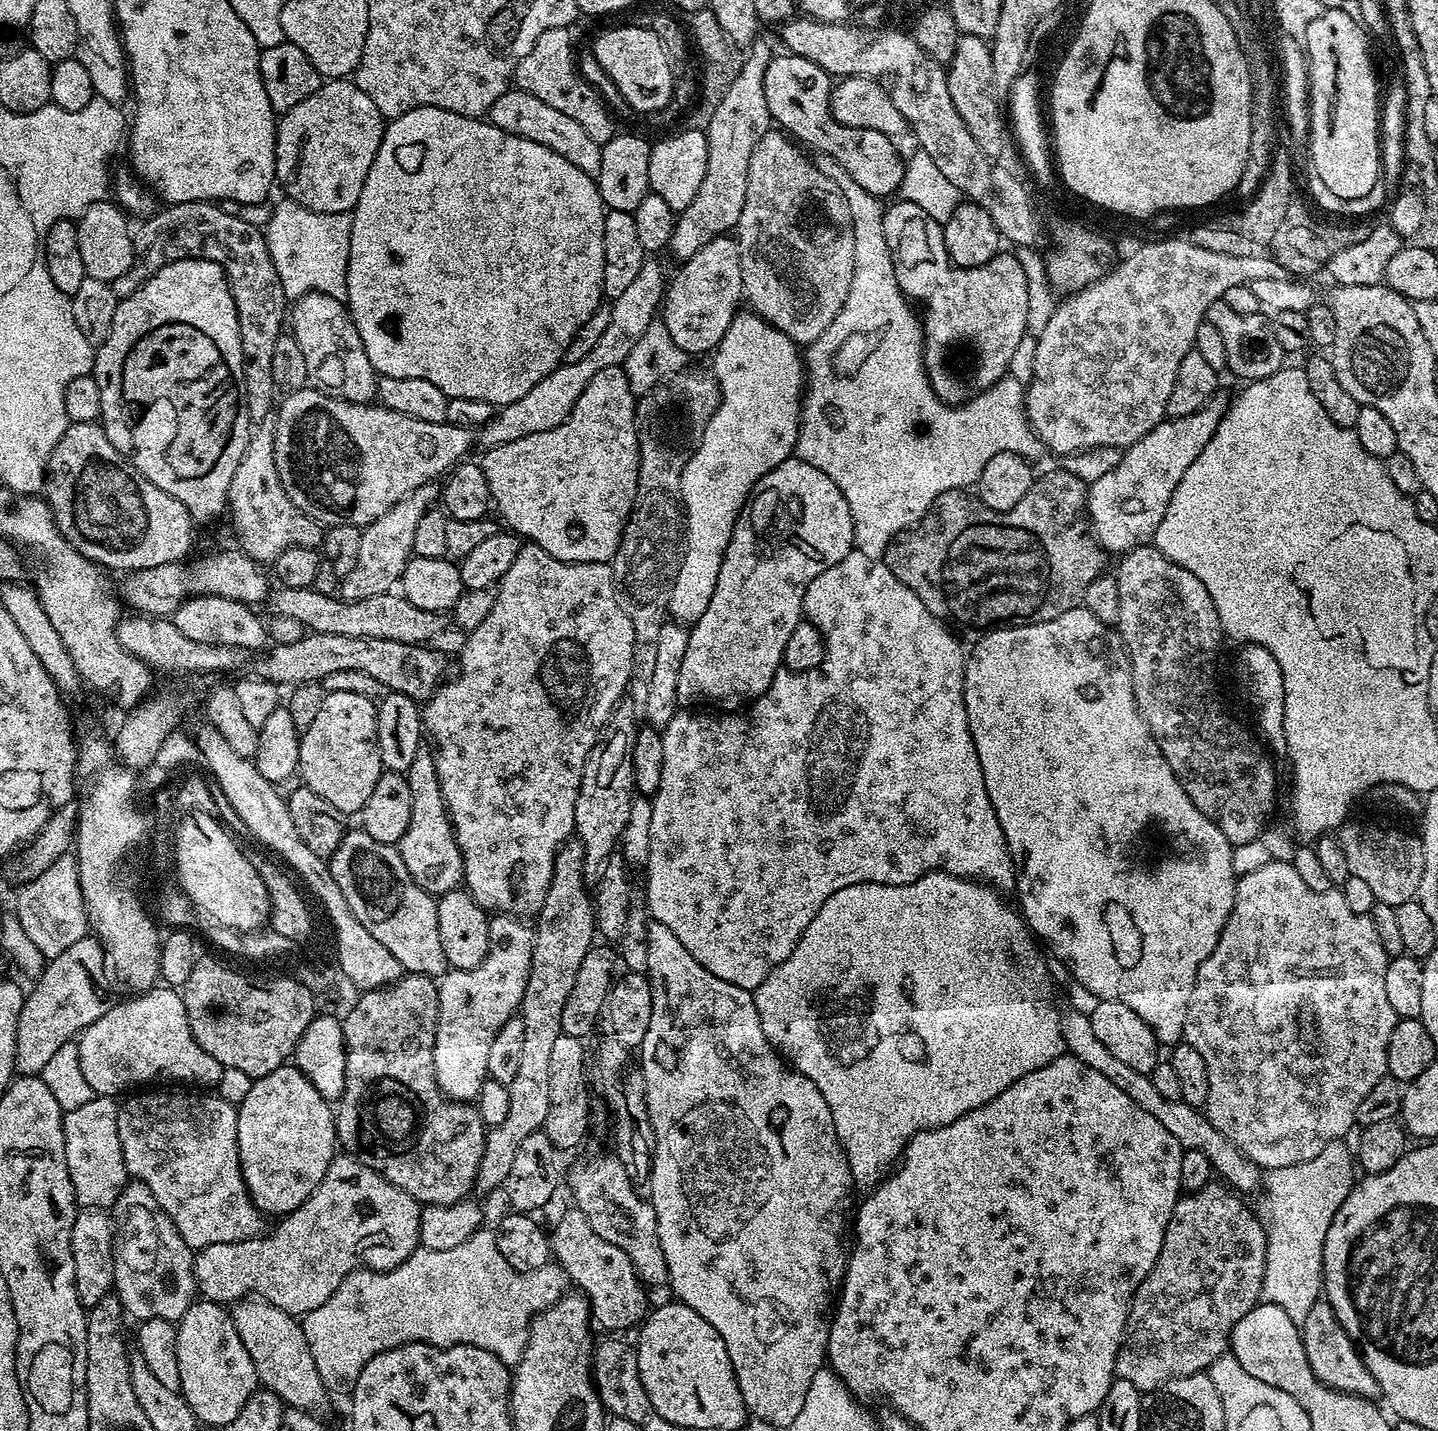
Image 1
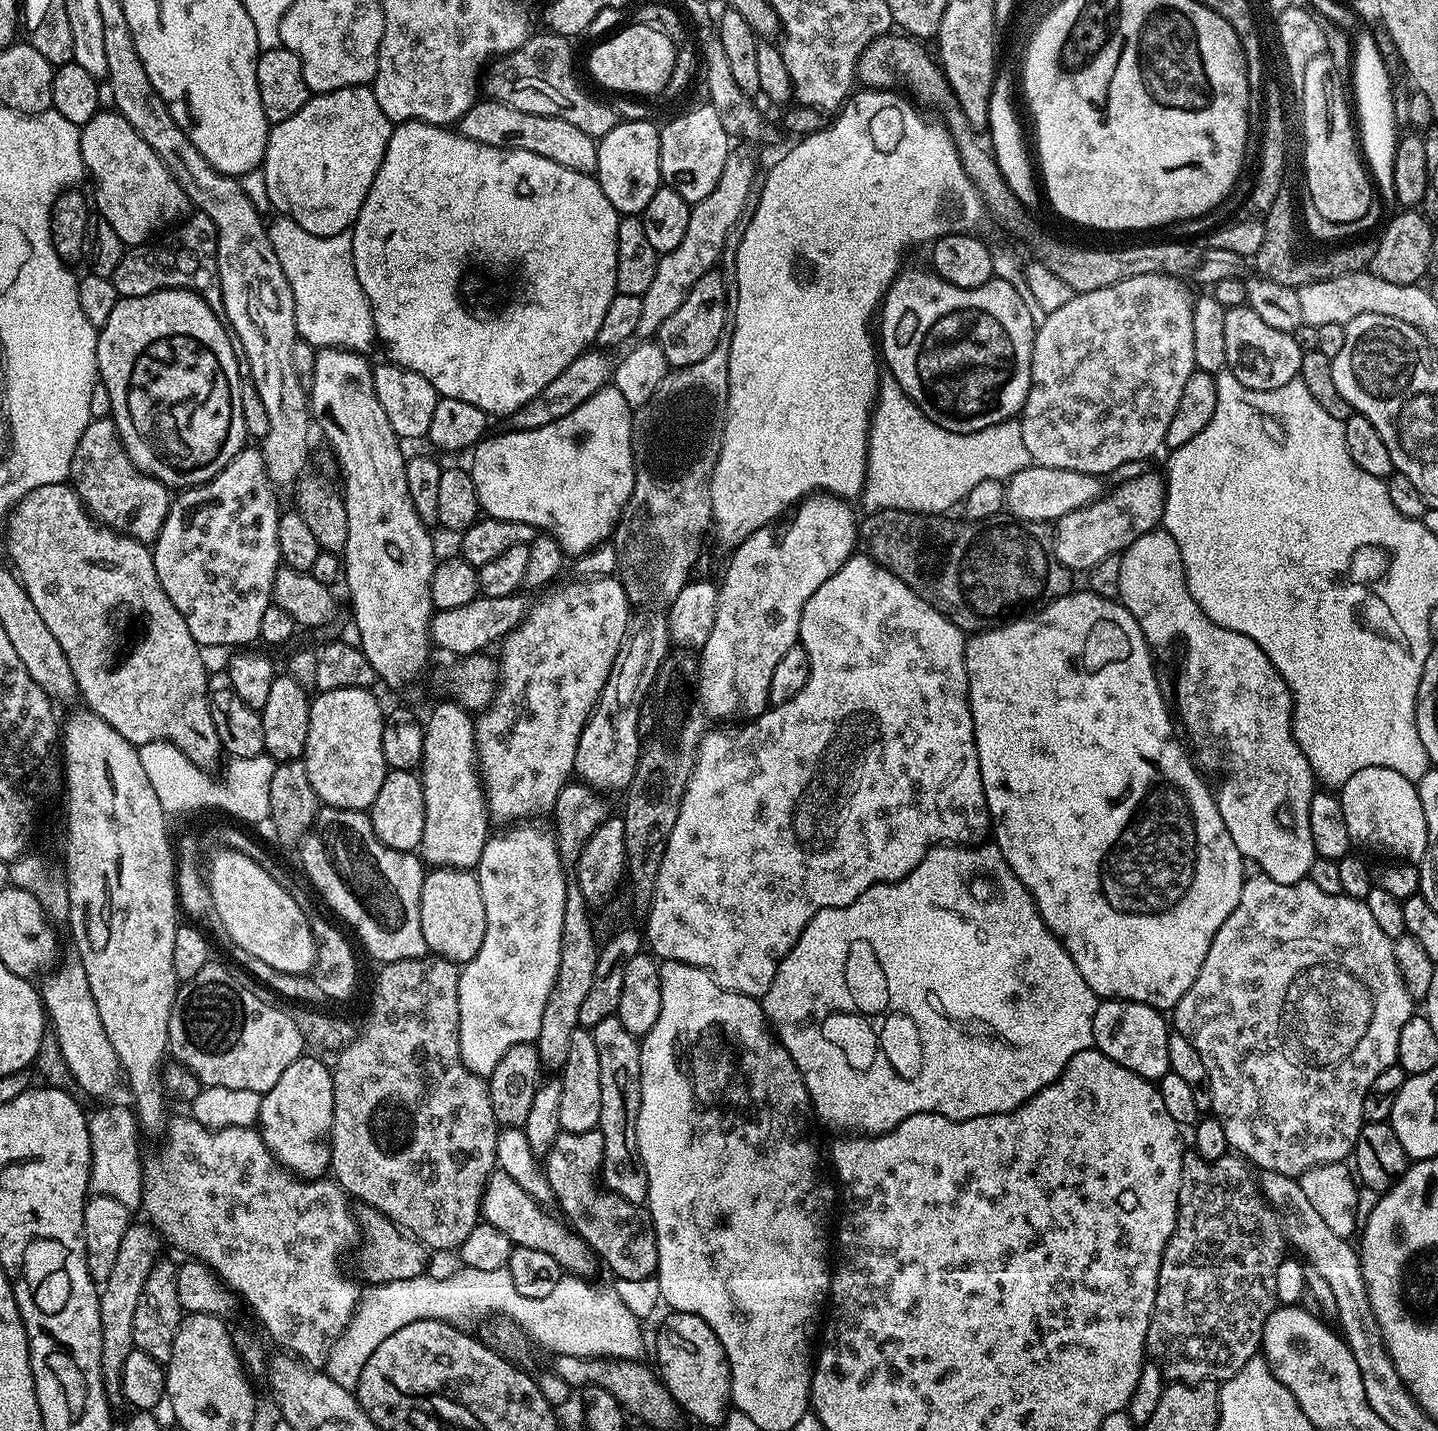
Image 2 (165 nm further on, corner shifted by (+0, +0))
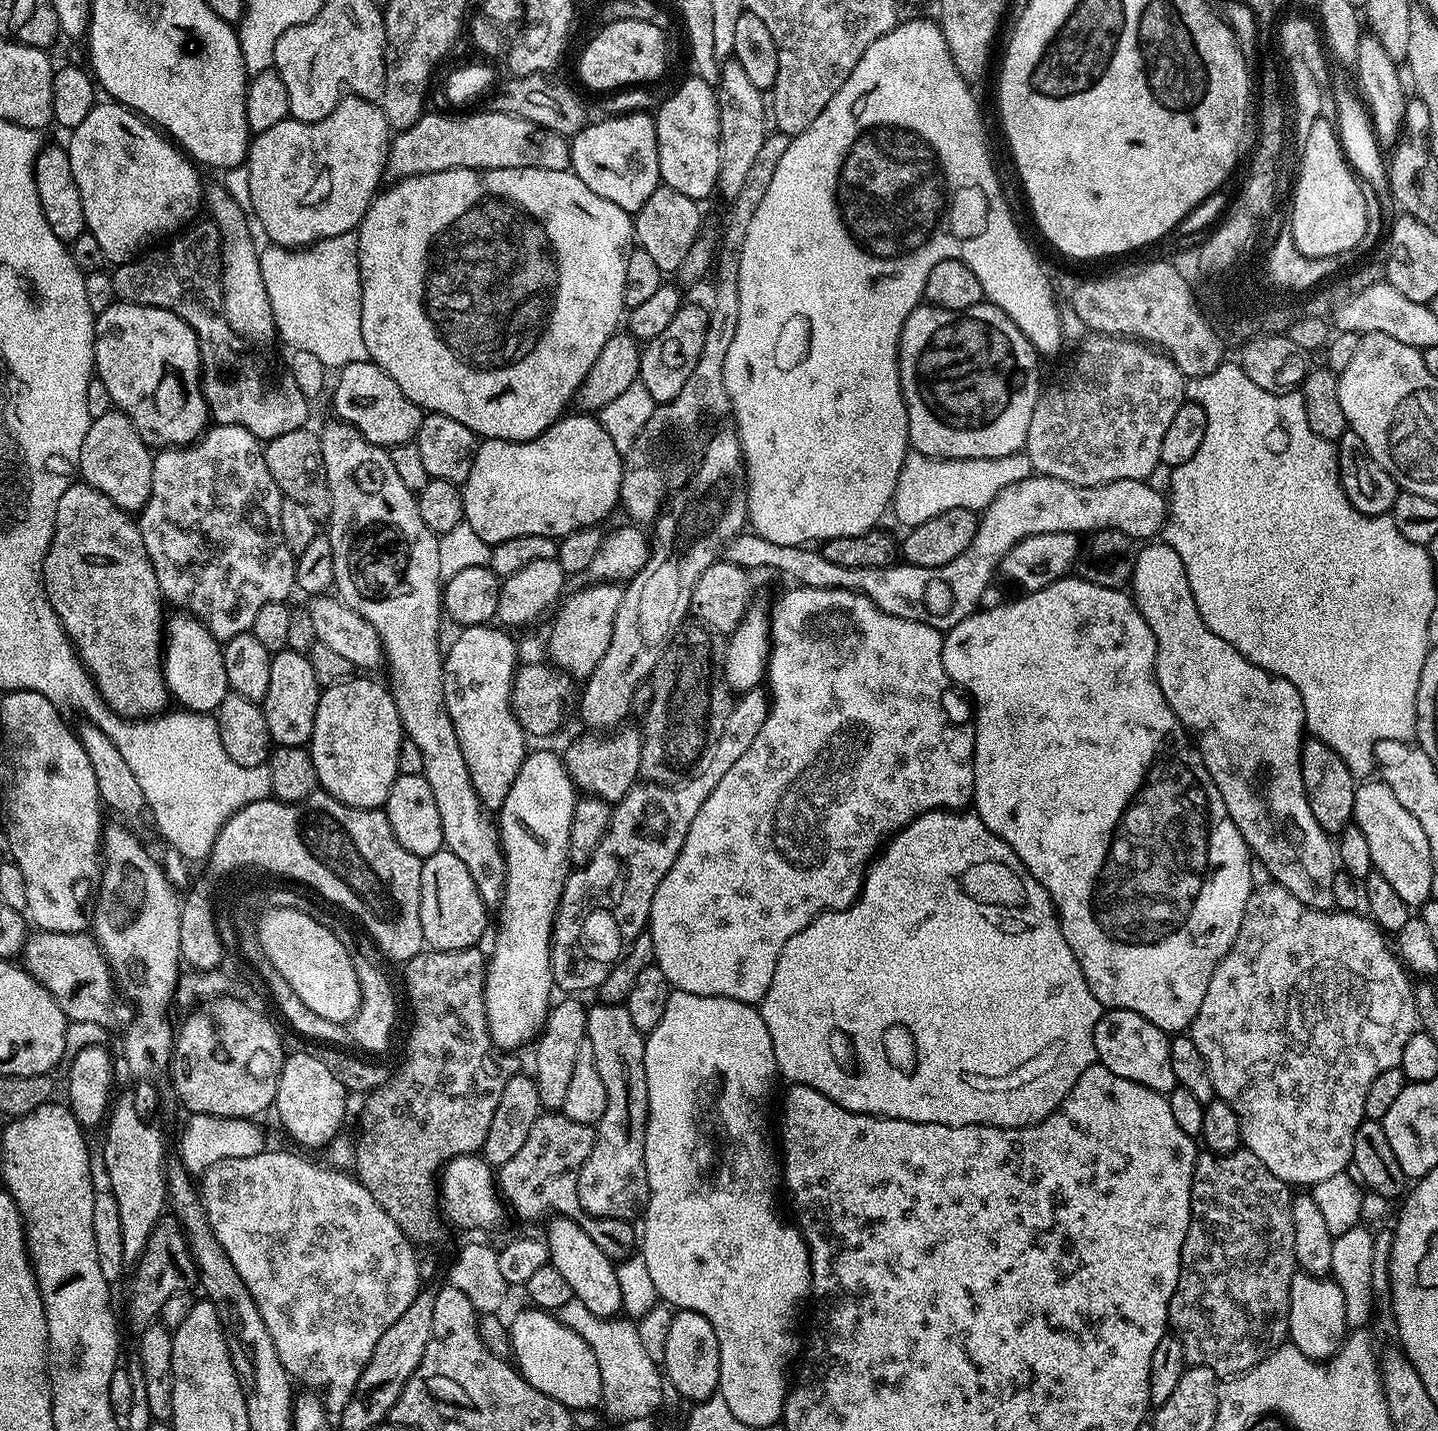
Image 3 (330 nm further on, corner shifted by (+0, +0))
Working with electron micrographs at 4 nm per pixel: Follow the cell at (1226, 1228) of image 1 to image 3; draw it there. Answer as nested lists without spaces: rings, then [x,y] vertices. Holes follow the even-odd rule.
[[[1241,1150],[1225,1156],[1217,1156],[1214,1152],[1201,1151],[1196,1157],[1196,1169],[1192,1175],[1192,1221],[1186,1230],[1184,1245],[1180,1251],[1180,1277],[1174,1290],[1174,1298],[1170,1298],[1168,1307],[1168,1323],[1171,1331],[1182,1342],[1182,1354],[1185,1365],[1205,1364],[1216,1372],[1217,1377],[1231,1378],[1242,1372],[1248,1372],[1259,1360],[1263,1360],[1273,1348],[1279,1348],[1288,1340],[1288,1315],[1290,1314],[1290,1282],[1298,1271],[1294,1254],[1294,1218],[1292,1217],[1293,1189],[1282,1178],[1270,1174],[1266,1166],[1252,1152]]]

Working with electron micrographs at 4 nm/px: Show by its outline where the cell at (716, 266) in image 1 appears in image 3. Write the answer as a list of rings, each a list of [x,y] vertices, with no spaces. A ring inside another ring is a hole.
[[[685,303],[674,314],[673,320],[658,334],[658,338],[647,341],[640,354],[640,379],[638,383],[650,390],[650,398],[657,404],[665,404],[682,391],[690,374],[694,374],[694,366],[698,366],[698,358],[702,354],[702,346],[706,342],[709,309],[700,304]]]

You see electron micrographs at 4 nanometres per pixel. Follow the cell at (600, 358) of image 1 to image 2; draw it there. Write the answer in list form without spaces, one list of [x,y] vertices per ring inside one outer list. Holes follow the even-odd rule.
[[[743,140],[729,149],[718,184],[702,202],[691,207],[689,223],[682,242],[674,250],[663,253],[657,259],[654,279],[640,299],[642,311],[636,332],[639,337],[650,338],[659,333],[662,322],[682,304],[694,282],[715,267],[724,247],[726,234],[737,227],[736,222],[746,206],[746,199],[751,199],[750,190],[760,160],[758,149],[759,145],[755,141]]]

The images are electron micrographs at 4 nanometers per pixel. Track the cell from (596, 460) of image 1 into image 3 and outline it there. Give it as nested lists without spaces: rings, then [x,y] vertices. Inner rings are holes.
[[[565,414],[533,440],[485,439],[474,454],[470,478],[462,485],[464,523],[478,533],[488,545],[501,544],[510,538],[542,534],[563,538],[572,532],[599,525],[620,504],[620,487],[624,477],[624,456],[610,442],[610,434],[592,414]]]

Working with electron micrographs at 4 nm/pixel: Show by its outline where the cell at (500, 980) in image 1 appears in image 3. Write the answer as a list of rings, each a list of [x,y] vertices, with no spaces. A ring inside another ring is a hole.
[[[529,751],[518,770],[518,778],[514,778],[514,786],[510,786],[510,794],[506,794],[506,802],[498,809],[500,845],[504,847],[504,913],[501,914],[500,925],[496,928],[492,956],[490,952],[486,960],[488,973],[484,975],[484,1001],[490,1038],[493,1045],[500,1050],[520,1048],[527,1040],[535,1041],[550,1011],[552,992],[554,993],[552,927],[570,871],[570,822],[574,818],[577,799],[578,789],[572,783],[563,759],[557,753],[555,756],[552,752]]]

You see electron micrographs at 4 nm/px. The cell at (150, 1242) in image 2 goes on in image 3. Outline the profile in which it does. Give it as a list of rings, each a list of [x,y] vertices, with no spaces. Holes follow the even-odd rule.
[[[171,1214],[161,1216],[154,1226],[150,1238],[146,1242],[146,1250],[134,1265],[136,1273],[132,1276],[132,1285],[128,1288],[128,1324],[136,1334],[145,1332],[149,1324],[159,1317],[162,1306],[166,1306],[166,1298],[170,1298],[175,1292],[191,1289],[191,1284],[197,1283],[196,1263],[188,1249],[188,1240],[184,1237],[184,1229],[180,1227],[179,1220]]]

